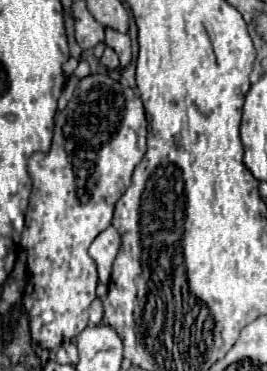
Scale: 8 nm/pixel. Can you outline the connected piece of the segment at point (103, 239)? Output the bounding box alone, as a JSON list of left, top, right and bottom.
[90,226,120,284]

